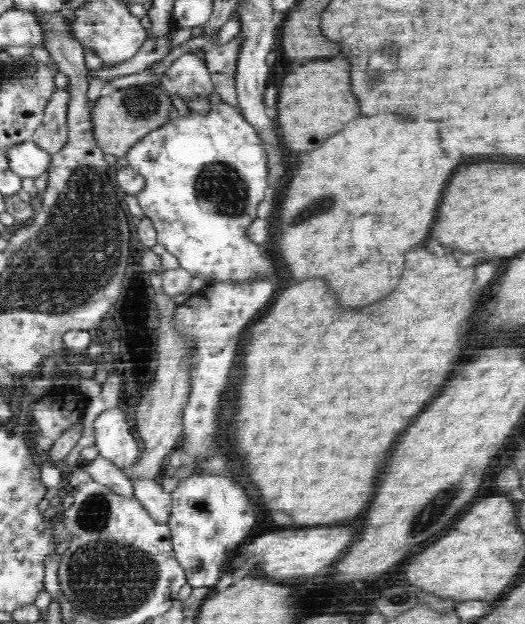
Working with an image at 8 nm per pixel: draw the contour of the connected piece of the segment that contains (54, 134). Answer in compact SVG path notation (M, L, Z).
M68 87L53 92L52 99L45 107L43 120L31 140L50 155L57 154L68 140L67 109L69 102Z

